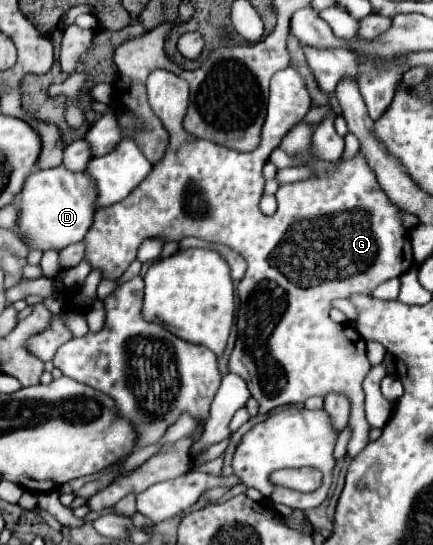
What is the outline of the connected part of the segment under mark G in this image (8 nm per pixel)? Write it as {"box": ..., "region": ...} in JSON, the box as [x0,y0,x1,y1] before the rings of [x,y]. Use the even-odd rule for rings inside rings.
{"box":[83,67,413,457],"region":[[[295,67],[281,69],[271,77],[271,95],[261,145],[251,153],[237,153],[223,145],[201,141],[185,133],[183,119],[189,106],[189,83],[173,75],[171,71],[153,71],[148,76],[147,96],[152,110],[171,135],[167,153],[161,163],[153,165],[147,181],[143,181],[131,195],[111,207],[97,209],[95,223],[83,239],[87,243],[85,259],[91,263],[91,267],[99,267],[105,279],[114,280],[135,261],[139,245],[147,239],[159,239],[163,243],[169,243],[181,241],[185,237],[197,237],[209,243],[227,245],[237,251],[247,261],[247,271],[237,285],[237,341],[229,357],[229,371],[245,379],[251,395],[259,401],[259,413],[267,413],[281,405],[301,405],[309,397],[327,397],[329,393],[345,395],[351,403],[351,439],[347,443],[347,453],[349,457],[355,457],[367,445],[367,435],[371,429],[363,411],[365,395],[361,387],[365,375],[371,369],[371,363],[365,355],[365,343],[361,335],[357,343],[351,326],[331,321],[329,311],[331,301],[345,299],[353,293],[371,293],[377,285],[403,275],[413,265],[411,241],[407,229],[401,223],[403,211],[391,205],[383,189],[379,189],[375,173],[371,173],[369,165],[359,153],[355,161],[309,163],[309,167],[313,167],[317,175],[307,181],[280,185],[277,191],[279,205],[275,215],[267,217],[261,213],[259,199],[263,197],[265,187],[263,165],[267,163],[271,151],[283,147],[287,153],[303,153],[303,149],[307,149],[309,145],[311,129],[315,129],[315,125],[307,125],[301,121],[311,109],[311,97],[307,93],[303,77],[297,73]],[[137,203],[149,203],[149,207],[143,211]]]}

